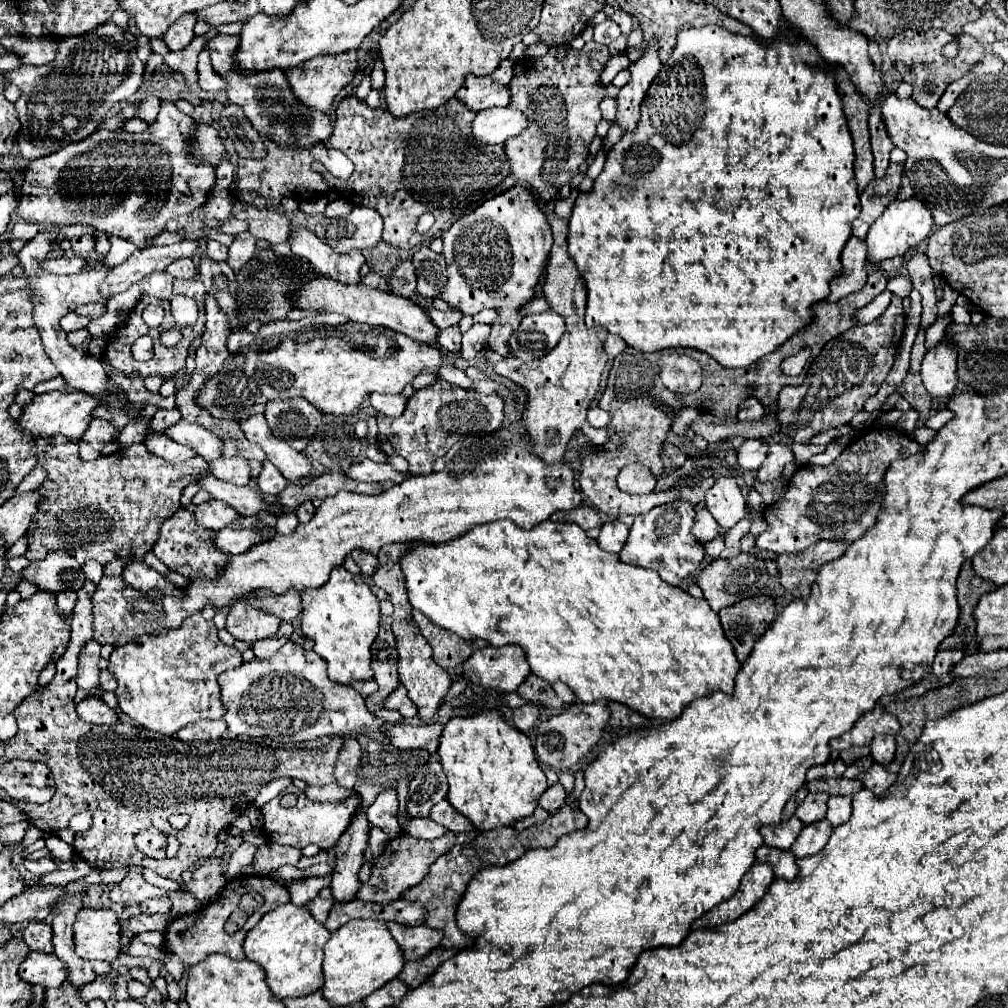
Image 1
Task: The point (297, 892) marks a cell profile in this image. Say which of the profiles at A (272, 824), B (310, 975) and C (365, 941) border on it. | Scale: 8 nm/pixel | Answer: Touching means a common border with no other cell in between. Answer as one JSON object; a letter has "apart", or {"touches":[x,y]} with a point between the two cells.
{"A":"apart","B":{"touches":[297,904]},"C":"apart"}

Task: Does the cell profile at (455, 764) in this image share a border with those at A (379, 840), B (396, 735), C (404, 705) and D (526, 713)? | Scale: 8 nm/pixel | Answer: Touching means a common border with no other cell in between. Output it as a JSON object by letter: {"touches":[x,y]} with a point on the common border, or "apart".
{"A":"apart","B":{"touches":[439,738]},"C":"apart","D":{"touches":[518,729]}}

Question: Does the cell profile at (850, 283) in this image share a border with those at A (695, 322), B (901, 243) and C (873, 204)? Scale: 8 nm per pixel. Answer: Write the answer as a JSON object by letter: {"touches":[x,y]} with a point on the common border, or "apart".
{"A":{"touches":[841,267]},"B":{"touches":[866,253]},"C":{"touches":[857,237]}}

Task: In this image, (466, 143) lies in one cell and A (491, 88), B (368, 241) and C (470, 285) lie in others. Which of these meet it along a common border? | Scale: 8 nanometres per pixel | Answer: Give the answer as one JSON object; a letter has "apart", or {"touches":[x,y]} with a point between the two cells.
{"A":{"touches":[465,105]},"B":{"touches":[377,212]},"C":{"touches":[454,222]}}

